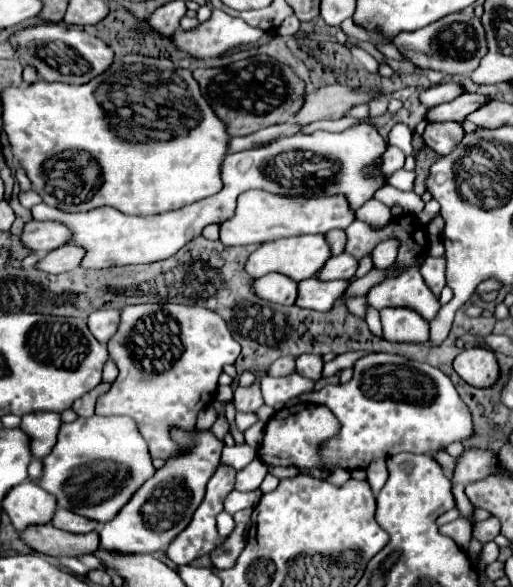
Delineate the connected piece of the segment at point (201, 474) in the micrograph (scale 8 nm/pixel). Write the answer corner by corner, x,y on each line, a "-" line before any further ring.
180,427
170,429
170,437
178,443
178,455
166,459
164,467
130,497
130,501
110,519
100,531
100,547
120,553
154,553
166,549
168,543
188,527
194,511
204,499
208,479
214,475
220,463
224,443
212,431
184,431

